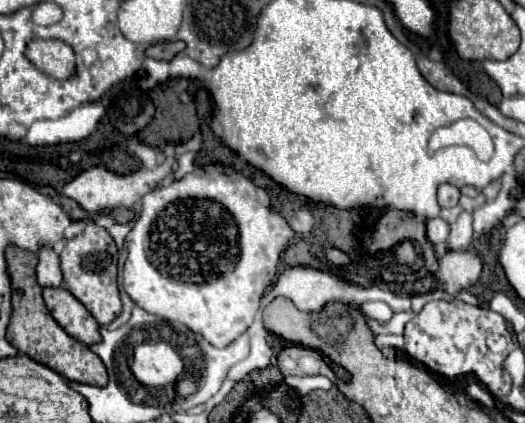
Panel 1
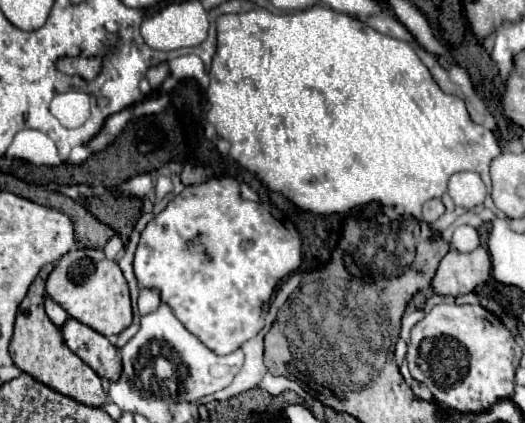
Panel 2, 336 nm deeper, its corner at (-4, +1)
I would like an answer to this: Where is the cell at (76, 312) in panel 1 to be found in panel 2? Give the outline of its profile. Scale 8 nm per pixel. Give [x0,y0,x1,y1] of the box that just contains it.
[62,318,122,382]

